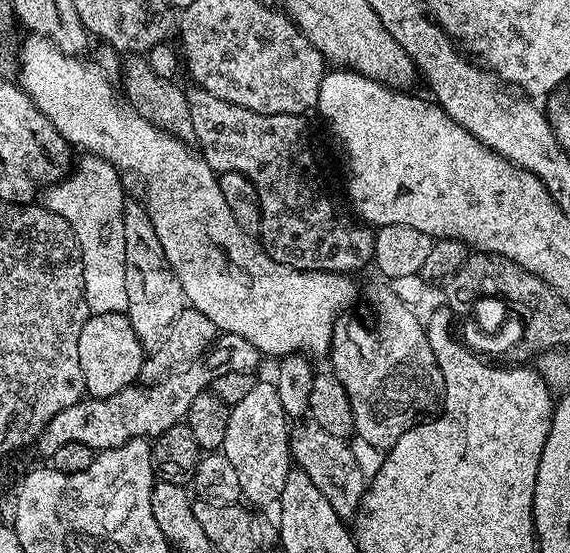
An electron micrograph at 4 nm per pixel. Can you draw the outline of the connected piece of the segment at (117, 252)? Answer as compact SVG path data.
M92 156L84 159L81 170L74 169L72 173L52 183L44 191L43 202L51 212L63 216L71 224L75 236L81 245L83 268L85 269L85 299L90 314L106 314L115 312L124 314L127 308L127 280L125 279L125 253L123 252L123 224L125 223L125 204L127 195L121 191L122 175L109 162Z

